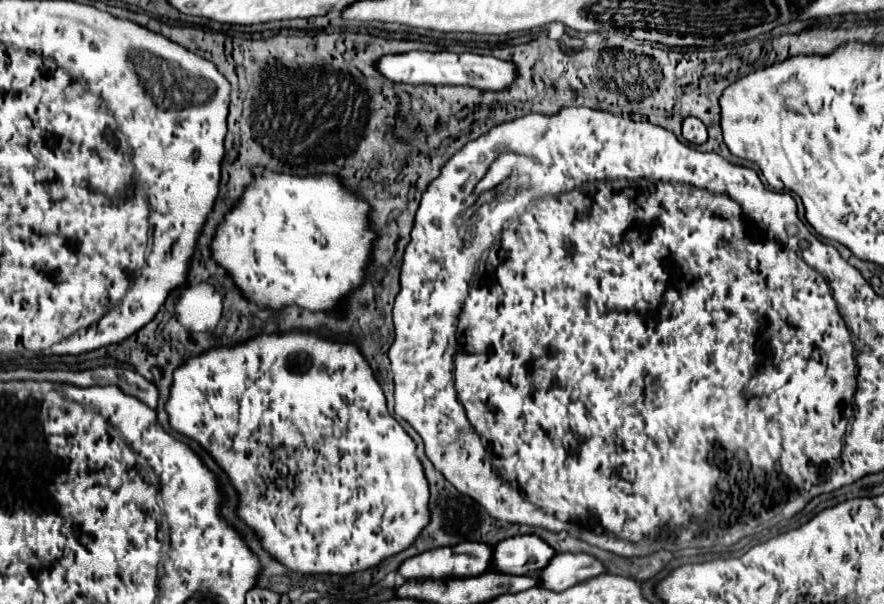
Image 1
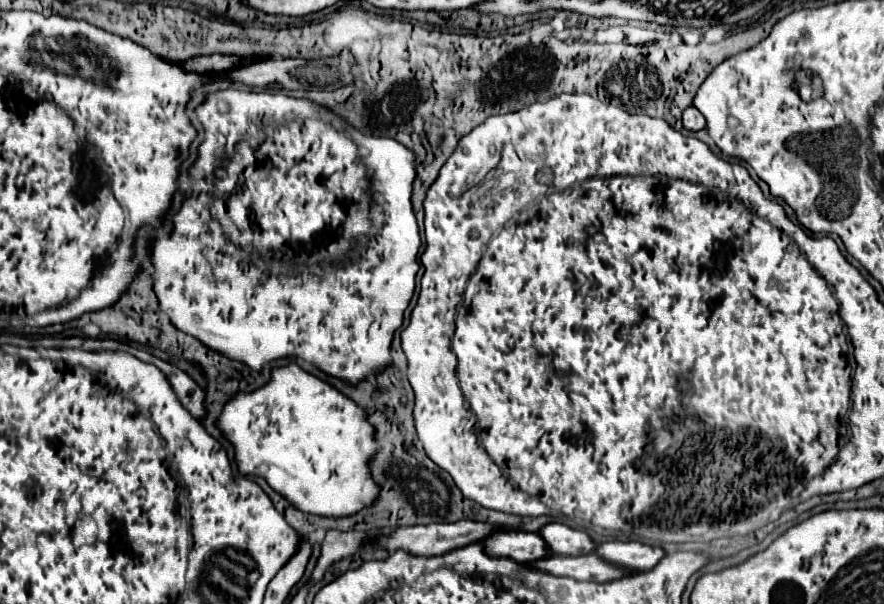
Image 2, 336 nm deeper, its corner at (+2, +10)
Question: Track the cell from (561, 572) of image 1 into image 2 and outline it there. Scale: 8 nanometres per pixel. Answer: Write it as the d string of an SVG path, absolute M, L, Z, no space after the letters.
M603 542L595 550L603 560L627 566L637 572L647 572L657 566L657 562L665 556L663 548L649 546L643 542Z

